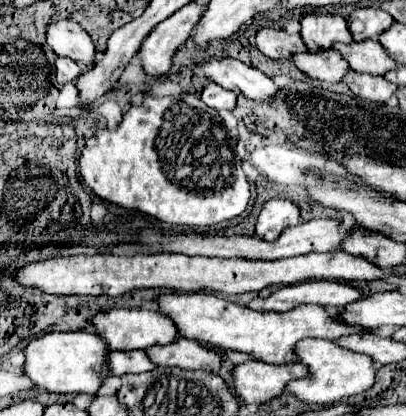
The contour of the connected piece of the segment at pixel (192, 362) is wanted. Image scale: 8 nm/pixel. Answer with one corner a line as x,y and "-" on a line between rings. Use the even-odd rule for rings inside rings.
179,338
167,346
151,346
145,352
155,366
179,366
187,370
211,368
217,372
221,364
221,358
215,350
203,348
199,342
187,338

